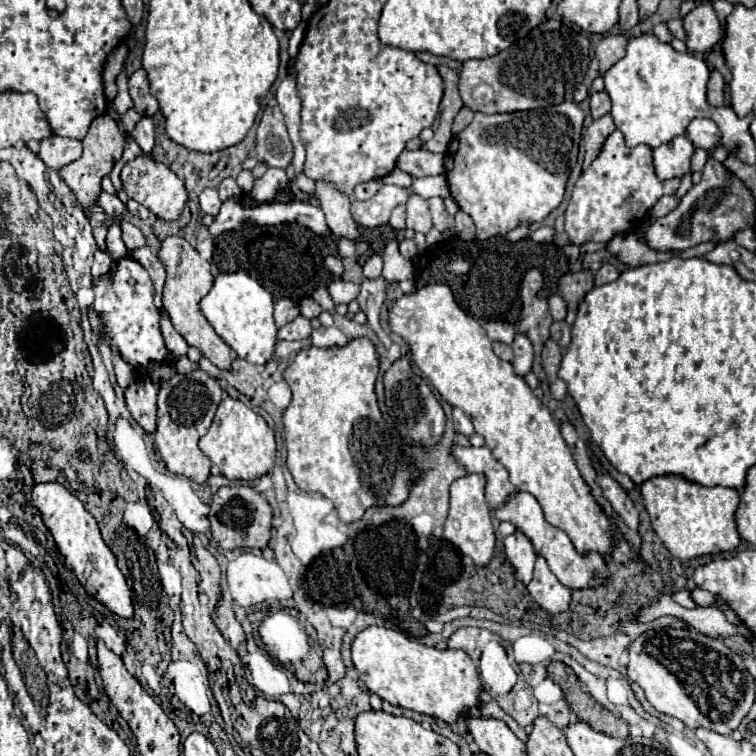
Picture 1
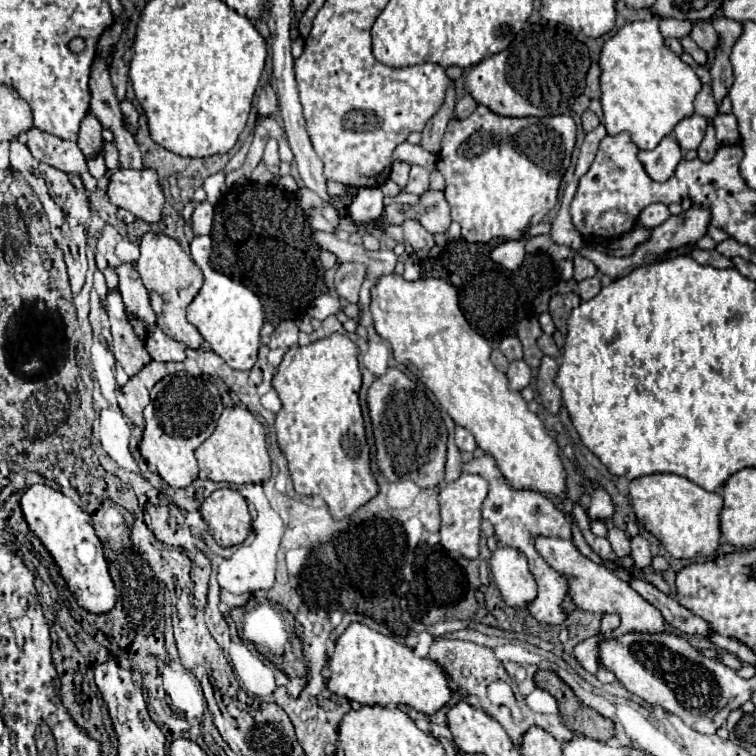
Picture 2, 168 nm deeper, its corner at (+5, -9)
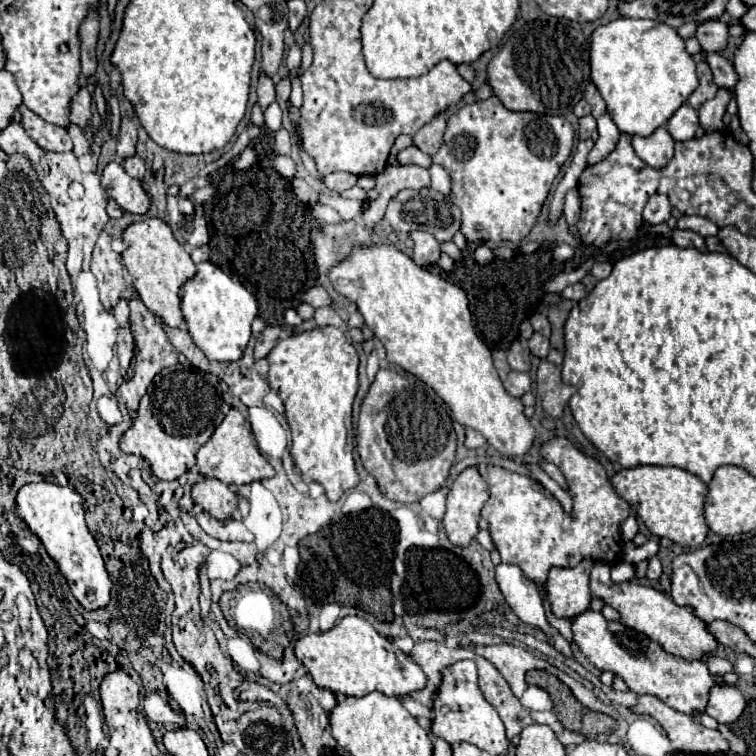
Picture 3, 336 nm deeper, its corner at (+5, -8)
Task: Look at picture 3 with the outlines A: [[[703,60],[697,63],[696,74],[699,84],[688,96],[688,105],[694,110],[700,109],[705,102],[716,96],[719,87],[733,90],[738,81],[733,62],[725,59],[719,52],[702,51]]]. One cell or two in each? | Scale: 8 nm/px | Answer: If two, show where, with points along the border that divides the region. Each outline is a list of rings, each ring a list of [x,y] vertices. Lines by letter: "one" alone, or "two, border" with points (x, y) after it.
A: two, border (703, 59), (711, 71), (713, 82), (718, 87)

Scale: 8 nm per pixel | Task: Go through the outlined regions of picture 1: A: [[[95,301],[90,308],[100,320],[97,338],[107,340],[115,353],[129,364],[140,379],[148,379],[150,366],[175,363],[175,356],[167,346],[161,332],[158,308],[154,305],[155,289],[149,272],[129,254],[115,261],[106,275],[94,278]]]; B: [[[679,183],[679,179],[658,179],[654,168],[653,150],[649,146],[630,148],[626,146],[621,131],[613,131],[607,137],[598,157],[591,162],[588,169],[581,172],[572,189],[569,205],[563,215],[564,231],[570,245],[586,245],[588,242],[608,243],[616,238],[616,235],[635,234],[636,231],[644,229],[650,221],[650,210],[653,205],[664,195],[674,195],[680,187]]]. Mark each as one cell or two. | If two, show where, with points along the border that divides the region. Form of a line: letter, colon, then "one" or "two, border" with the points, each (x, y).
A: one
B: one

